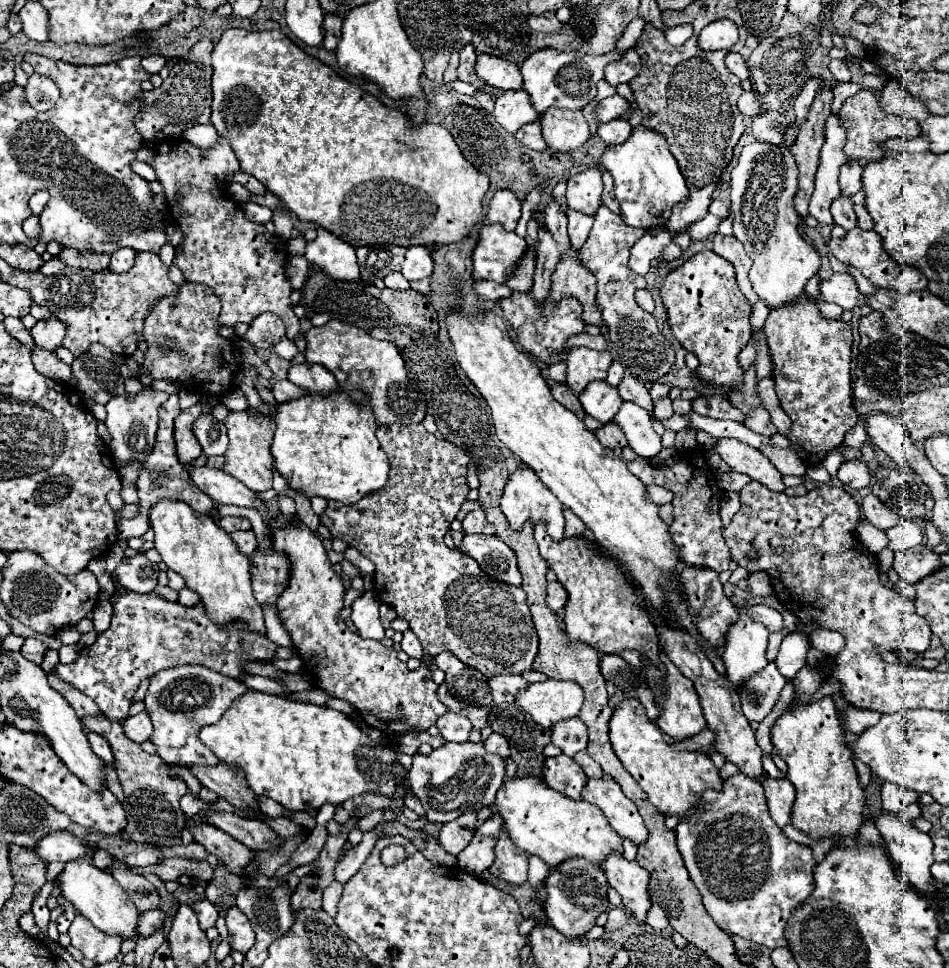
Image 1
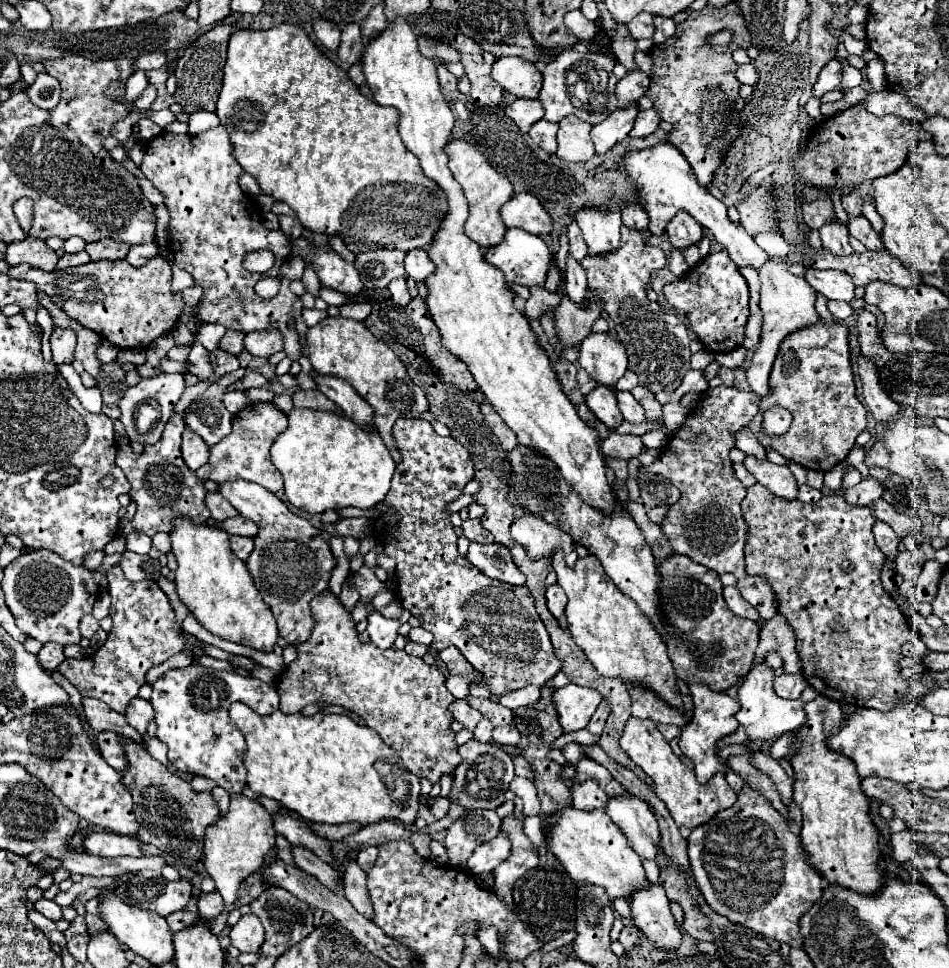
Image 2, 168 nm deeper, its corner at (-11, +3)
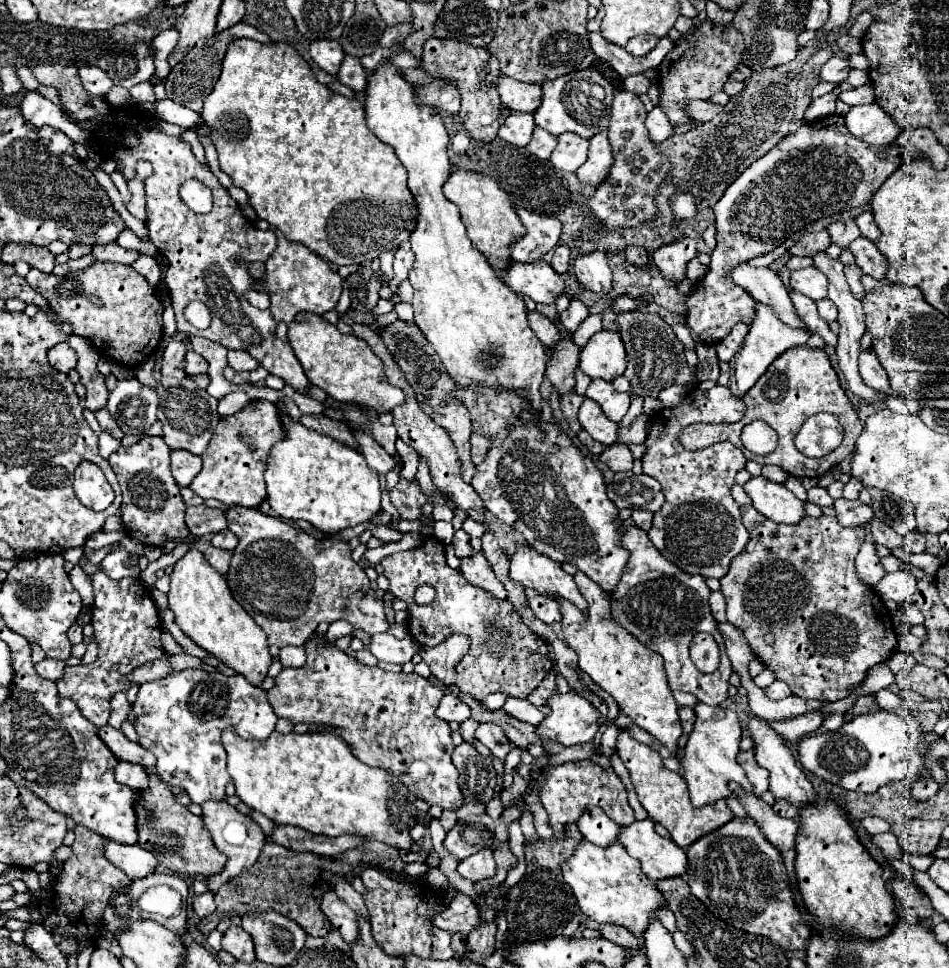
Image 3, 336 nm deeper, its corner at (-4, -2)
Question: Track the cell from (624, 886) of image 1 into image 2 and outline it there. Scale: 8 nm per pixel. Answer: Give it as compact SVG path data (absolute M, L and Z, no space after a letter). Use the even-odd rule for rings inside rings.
M651 884L647 890L635 892L631 898L631 912L635 926L657 950L673 952L681 946L683 934L675 924L663 886Z

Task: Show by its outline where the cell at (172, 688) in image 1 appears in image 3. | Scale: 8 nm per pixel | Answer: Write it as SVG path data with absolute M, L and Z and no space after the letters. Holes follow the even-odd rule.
M184 669L176 671L164 679L148 681L140 685L138 697L132 705L136 715L136 731L138 743L146 747L156 757L156 773L158 777L174 789L182 789L190 795L192 803L206 803L206 801L224 801L226 799L226 785L230 775L226 771L226 751L220 741L220 733L230 727L240 727L240 737L244 739L266 739L278 721L274 715L266 691L260 687L252 687L242 675L226 677L218 671L204 671L204 669Z

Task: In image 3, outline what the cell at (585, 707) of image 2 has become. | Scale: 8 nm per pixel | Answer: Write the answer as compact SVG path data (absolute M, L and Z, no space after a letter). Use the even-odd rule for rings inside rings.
M554 693L548 699L552 709L550 717L544 719L540 725L540 733L546 739L558 741L566 747L576 743L588 743L598 731L598 717L600 713L588 703L582 695L570 693Z

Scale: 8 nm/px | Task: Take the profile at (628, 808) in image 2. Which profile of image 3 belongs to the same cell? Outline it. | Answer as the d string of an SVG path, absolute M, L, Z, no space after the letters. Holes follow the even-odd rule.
M652 819L634 821L628 827L620 827L618 841L636 857L648 879L658 881L672 875L684 875L688 871L688 861L684 849L670 839L660 837L654 831Z

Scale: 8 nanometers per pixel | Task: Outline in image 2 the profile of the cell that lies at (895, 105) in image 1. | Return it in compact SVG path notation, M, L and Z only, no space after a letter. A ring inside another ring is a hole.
M883 90L883 92L873 92L873 94L867 94L865 100L863 100L865 108L875 114L875 116L887 116L887 114L895 114L895 116L901 116L913 124L921 124L927 114L923 114L921 110L917 110L909 98L903 98L903 94L895 92L891 94L889 90Z

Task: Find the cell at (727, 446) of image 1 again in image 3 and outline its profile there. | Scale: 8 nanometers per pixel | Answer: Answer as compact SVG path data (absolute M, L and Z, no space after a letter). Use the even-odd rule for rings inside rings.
M758 475L744 485L744 491L750 495L752 505L776 523L798 523L804 517L804 503L782 483Z

